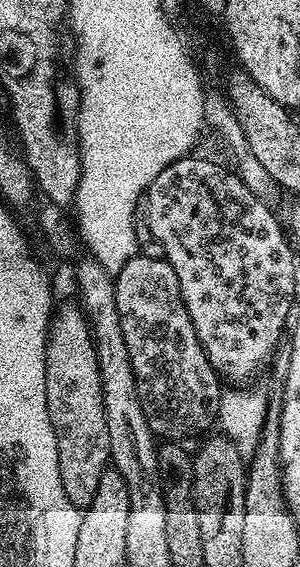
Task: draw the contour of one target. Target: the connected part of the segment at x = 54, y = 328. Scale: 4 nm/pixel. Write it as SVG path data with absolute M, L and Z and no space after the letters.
M79 305L64 306L51 315L48 324L48 343L46 344L46 408L50 412L50 424L54 424L54 436L58 440L58 464L62 472L62 488L66 496L74 505L81 508L88 506L90 500L94 500L94 492L98 488L98 480L104 470L110 466L110 436L106 432L106 412L102 404L102 380L100 379L100 369L98 368L98 352L96 351L96 340L92 336L92 327L88 324L88 319L84 316L84 311Z

